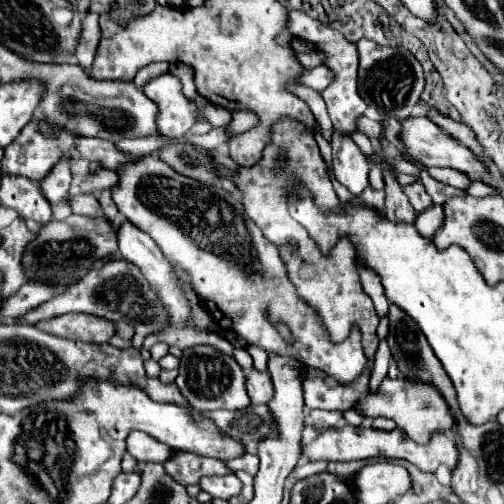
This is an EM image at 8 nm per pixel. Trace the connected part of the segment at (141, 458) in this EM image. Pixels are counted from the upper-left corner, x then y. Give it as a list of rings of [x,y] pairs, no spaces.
[[[133,431],[127,437],[127,451],[133,455],[139,463],[165,463],[169,461],[177,451],[165,443],[159,443],[147,433]]]

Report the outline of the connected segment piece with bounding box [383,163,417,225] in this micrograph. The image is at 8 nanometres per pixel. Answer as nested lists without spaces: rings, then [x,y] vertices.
[[[383,163],[383,175],[385,175],[385,217],[393,223],[405,223],[405,225],[415,225],[415,209],[409,205],[409,199],[405,197],[403,189],[397,185],[395,175],[389,171],[389,167]]]

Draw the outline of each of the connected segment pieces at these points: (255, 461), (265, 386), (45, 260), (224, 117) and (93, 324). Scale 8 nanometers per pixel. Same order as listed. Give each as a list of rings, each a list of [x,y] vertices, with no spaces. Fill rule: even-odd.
[[[243,453],[241,457],[235,457],[235,459],[229,459],[225,461],[225,465],[233,471],[237,469],[243,469],[247,471],[249,475],[255,475],[257,473],[257,467],[259,467],[259,457],[257,455],[251,455],[251,453]]]
[[[251,371],[247,375],[247,393],[253,403],[269,403],[273,399],[273,383],[269,373]]]
[[[69,215],[63,221],[51,219],[47,225],[41,225],[35,239],[23,253],[23,269],[29,279],[55,285],[59,293],[61,289],[77,283],[89,269],[97,267],[99,261],[113,253],[117,253],[117,235],[107,219]]]
[[[205,105],[203,111],[197,111],[197,115],[205,115],[205,119],[213,125],[213,127],[221,127],[227,125],[231,121],[231,111],[219,105]]]
[[[65,313],[47,321],[39,321],[35,327],[51,335],[81,339],[85,343],[97,343],[97,345],[107,343],[109,337],[113,335],[111,321],[95,315],[85,315],[85,313]]]

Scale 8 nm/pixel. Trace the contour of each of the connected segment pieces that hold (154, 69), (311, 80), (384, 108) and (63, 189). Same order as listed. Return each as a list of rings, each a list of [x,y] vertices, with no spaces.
[[[149,63],[149,65],[145,65],[145,67],[141,67],[139,69],[139,73],[135,75],[135,85],[139,87],[139,89],[143,89],[143,85],[149,81],[149,79],[153,79],[153,77],[157,77],[157,75],[161,75],[161,73],[167,73],[169,71],[169,63]]]
[[[319,65],[315,69],[307,69],[301,75],[301,81],[307,87],[313,87],[315,91],[321,91],[321,89],[325,89],[325,85],[333,83],[333,71],[329,67],[325,67],[325,65]]]
[[[361,39],[357,41],[359,51],[359,93],[367,105],[375,105],[379,115],[389,119],[411,117],[411,109],[419,103],[419,97],[425,87],[423,67],[417,57],[403,47],[377,45],[375,41]]]
[[[63,157],[57,161],[49,173],[39,181],[39,189],[45,195],[45,199],[55,207],[59,203],[67,203],[69,187],[73,181],[73,165],[77,163],[77,157]]]

